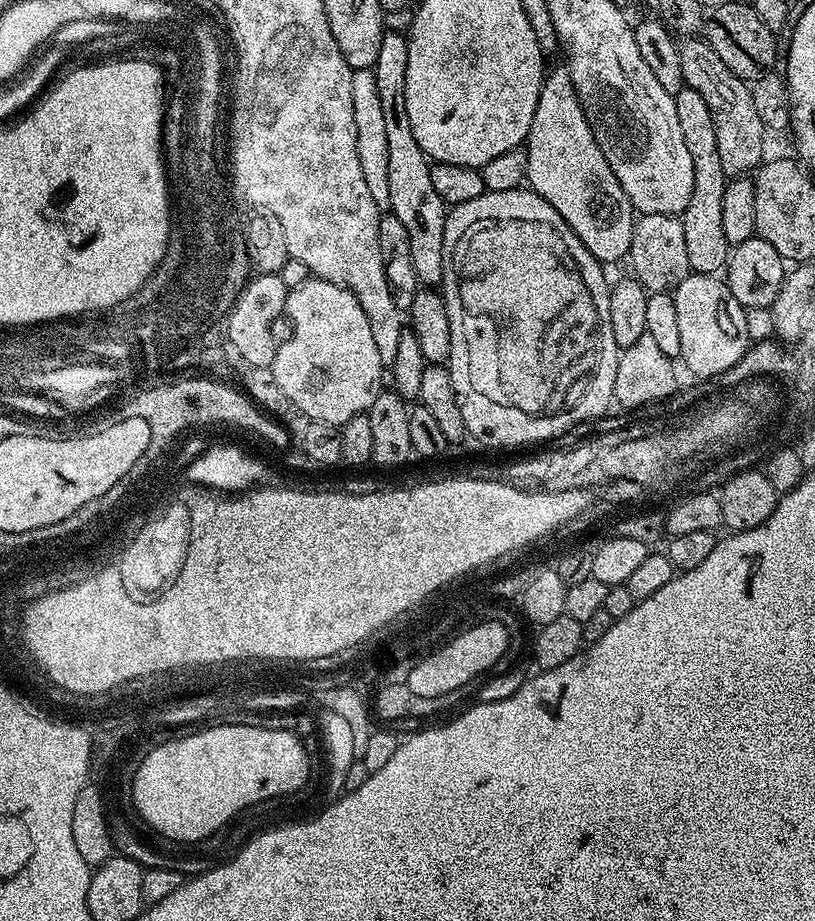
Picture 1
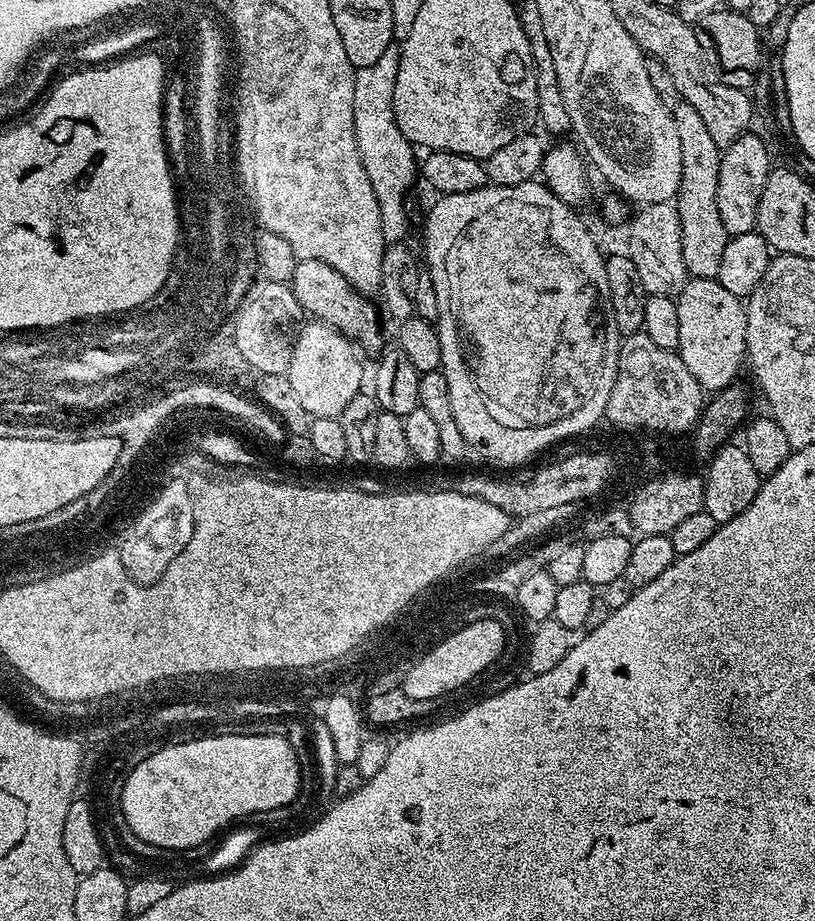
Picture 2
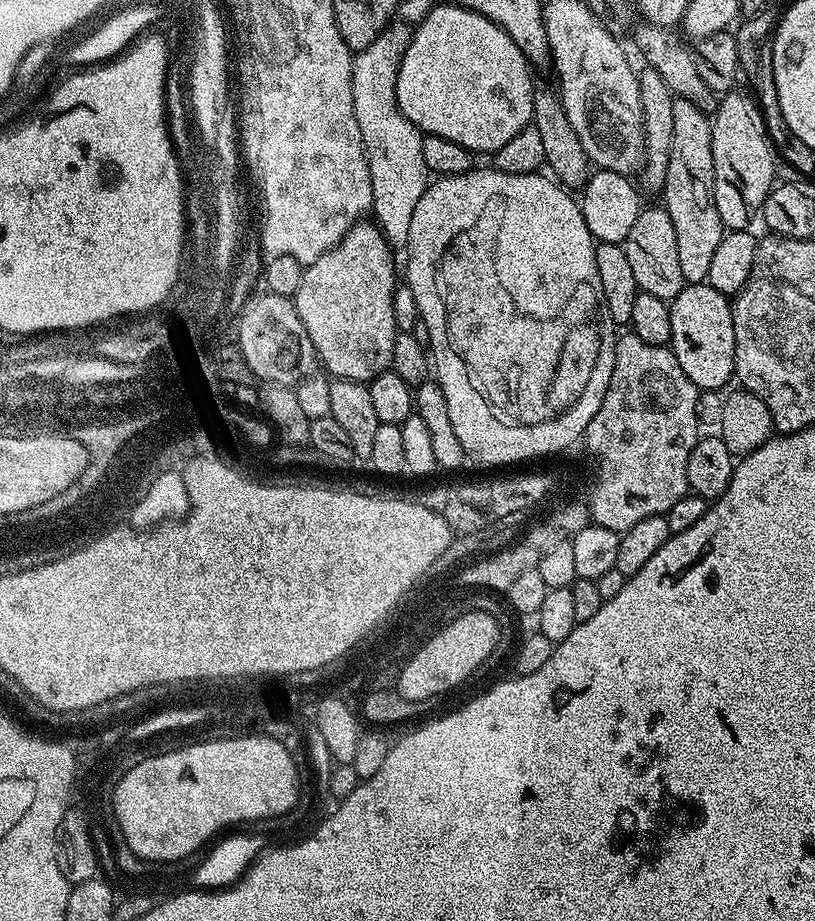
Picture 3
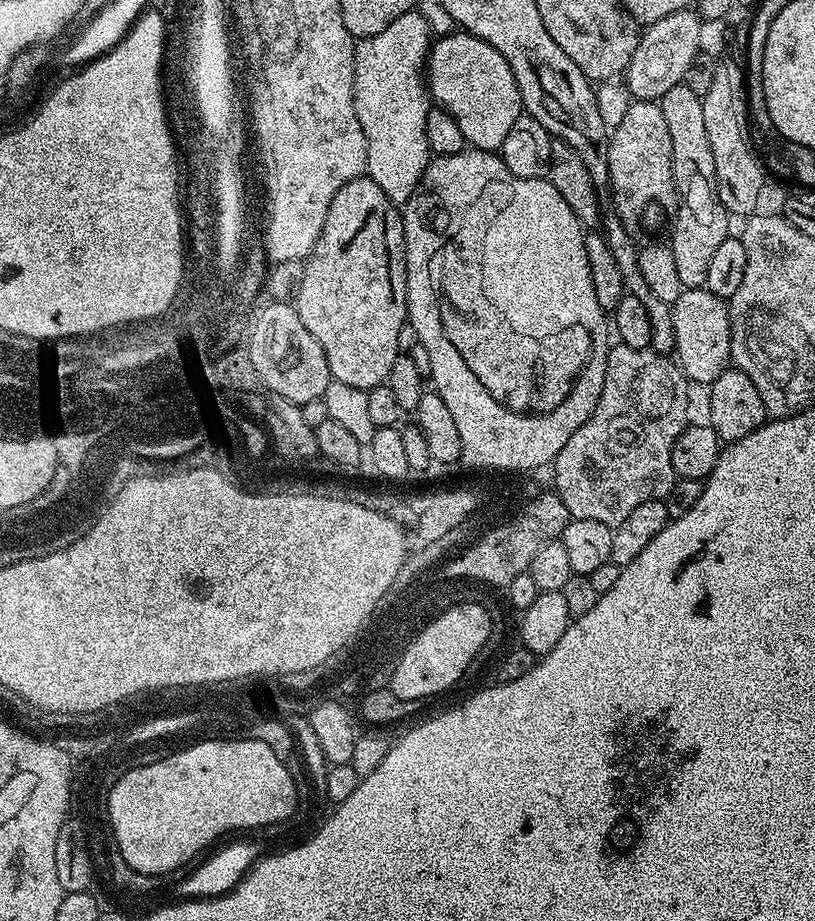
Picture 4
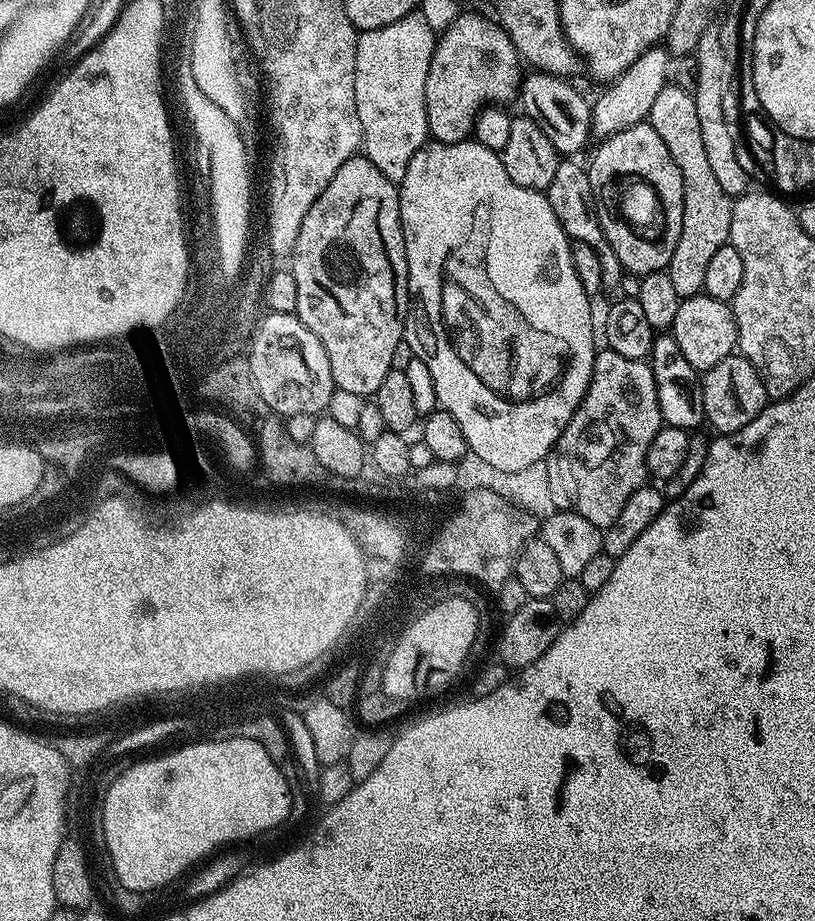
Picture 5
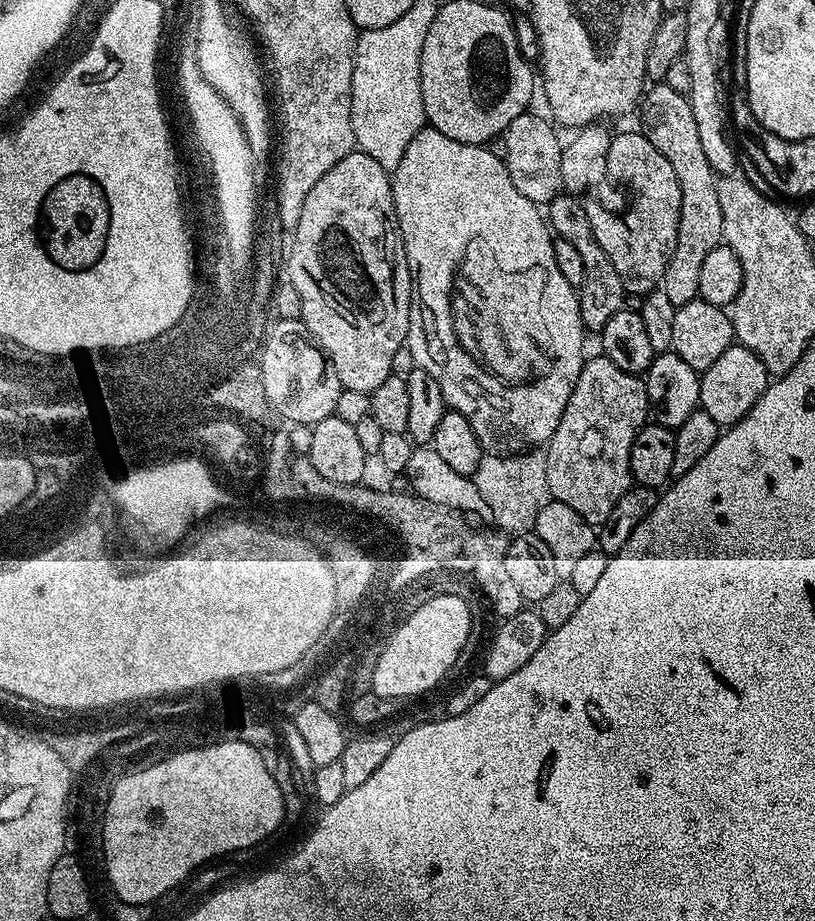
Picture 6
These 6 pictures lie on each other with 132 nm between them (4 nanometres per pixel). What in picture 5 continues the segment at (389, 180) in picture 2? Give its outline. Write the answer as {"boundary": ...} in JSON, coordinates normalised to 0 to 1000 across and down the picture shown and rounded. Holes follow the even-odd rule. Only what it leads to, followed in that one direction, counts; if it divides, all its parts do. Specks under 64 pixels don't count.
{"boundary":[[[514,11],[498,15],[498,20],[488,20],[488,24],[479,24],[479,28],[442,35],[437,40],[434,111],[439,115],[439,132],[444,132],[444,165],[482,198],[496,192],[503,172],[528,152],[523,132],[523,80],[528,80],[528,65],[536,42],[537,37]]]}

